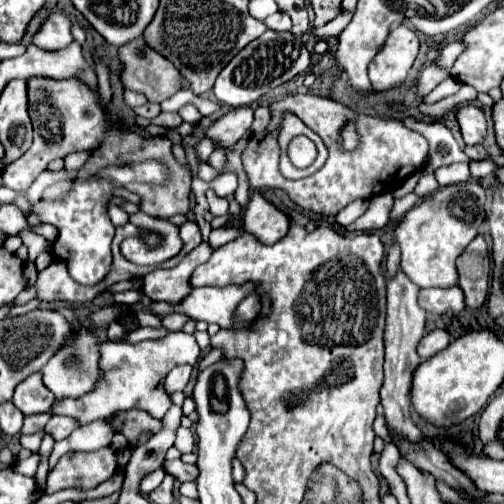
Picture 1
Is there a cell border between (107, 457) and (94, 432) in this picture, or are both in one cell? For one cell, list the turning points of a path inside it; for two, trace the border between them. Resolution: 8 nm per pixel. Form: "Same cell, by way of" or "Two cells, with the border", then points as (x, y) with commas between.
Two cells, with the border (50, 470), (54, 469), (59, 459), (67, 453), (96, 451), (97, 449), (111, 446)

